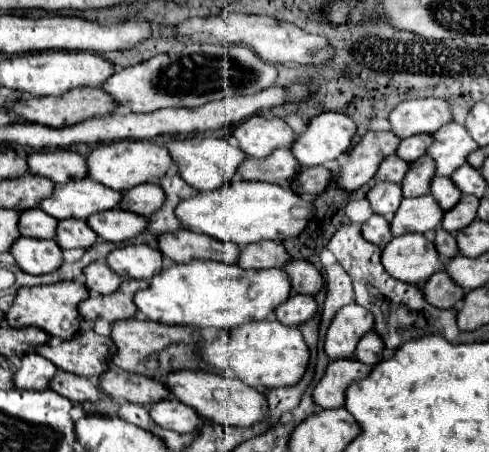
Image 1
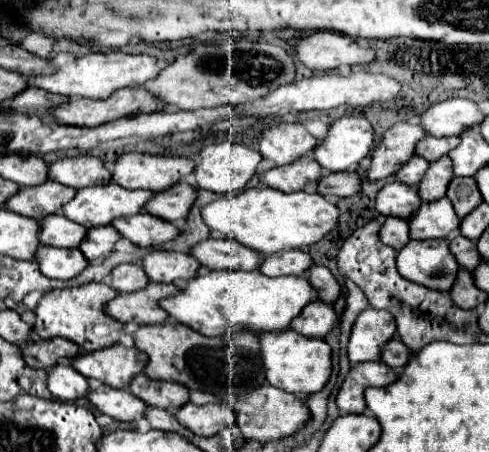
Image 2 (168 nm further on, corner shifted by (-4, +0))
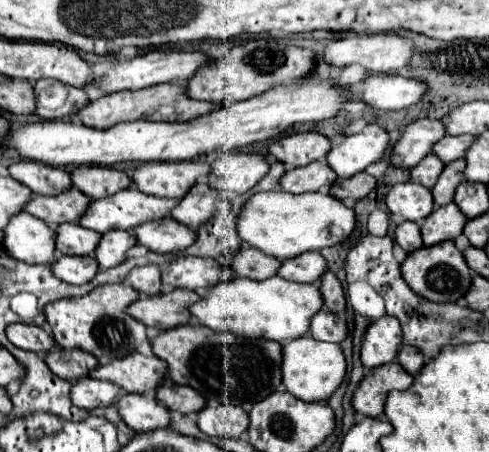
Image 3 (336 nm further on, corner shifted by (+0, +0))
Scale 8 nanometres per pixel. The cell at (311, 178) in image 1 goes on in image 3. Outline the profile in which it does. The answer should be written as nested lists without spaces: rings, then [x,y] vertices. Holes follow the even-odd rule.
[[[358,173],[354,177],[348,179],[338,179],[330,193],[338,199],[346,199],[346,197],[354,197],[354,199],[364,199],[372,189],[376,187],[376,179],[368,173]]]

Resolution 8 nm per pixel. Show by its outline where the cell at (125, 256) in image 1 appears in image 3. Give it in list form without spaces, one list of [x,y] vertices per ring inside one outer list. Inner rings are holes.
[[[180,257],[164,267],[164,287],[167,289],[189,289],[206,291],[208,287],[216,287],[216,283],[234,279],[234,271],[230,267],[220,265],[216,259],[204,257]]]

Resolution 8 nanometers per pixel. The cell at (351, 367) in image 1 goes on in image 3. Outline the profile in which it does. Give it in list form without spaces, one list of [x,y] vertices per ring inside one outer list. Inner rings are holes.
[[[388,363],[382,367],[376,367],[372,373],[368,373],[360,387],[356,389],[352,397],[352,405],[358,413],[366,417],[380,417],[384,411],[386,397],[392,389],[404,391],[414,383],[414,377],[400,367],[400,363]]]

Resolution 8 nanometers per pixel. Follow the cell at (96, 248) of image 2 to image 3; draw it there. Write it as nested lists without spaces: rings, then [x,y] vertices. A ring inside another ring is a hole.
[[[108,231],[108,235],[102,235],[102,241],[96,249],[96,259],[102,269],[118,267],[124,263],[126,253],[136,245],[136,237],[128,231]]]

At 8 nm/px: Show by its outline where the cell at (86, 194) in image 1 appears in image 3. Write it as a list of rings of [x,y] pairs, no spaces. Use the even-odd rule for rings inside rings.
[[[134,187],[124,189],[112,197],[106,199],[96,199],[92,201],[92,205],[88,207],[88,211],[82,215],[80,225],[98,233],[106,233],[112,229],[134,229],[142,223],[150,223],[150,221],[160,221],[164,217],[168,217],[168,211],[172,211],[172,207],[176,205],[176,199],[162,199],[162,197],[154,197],[154,195],[146,195],[142,191],[136,191]]]

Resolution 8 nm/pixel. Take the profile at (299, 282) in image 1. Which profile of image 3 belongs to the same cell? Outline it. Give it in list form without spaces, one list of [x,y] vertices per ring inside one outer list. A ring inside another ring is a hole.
[[[324,273],[322,275],[322,297],[324,297],[324,305],[336,313],[336,315],[344,315],[346,313],[346,297],[344,297],[344,291],[342,291],[342,285],[340,281],[336,279],[334,273]]]

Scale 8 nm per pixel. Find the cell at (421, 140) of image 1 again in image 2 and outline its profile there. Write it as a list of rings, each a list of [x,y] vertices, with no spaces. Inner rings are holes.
[[[426,135],[418,145],[416,145],[416,153],[428,161],[440,159],[442,155],[446,155],[452,147],[458,145],[458,137],[430,137]]]

